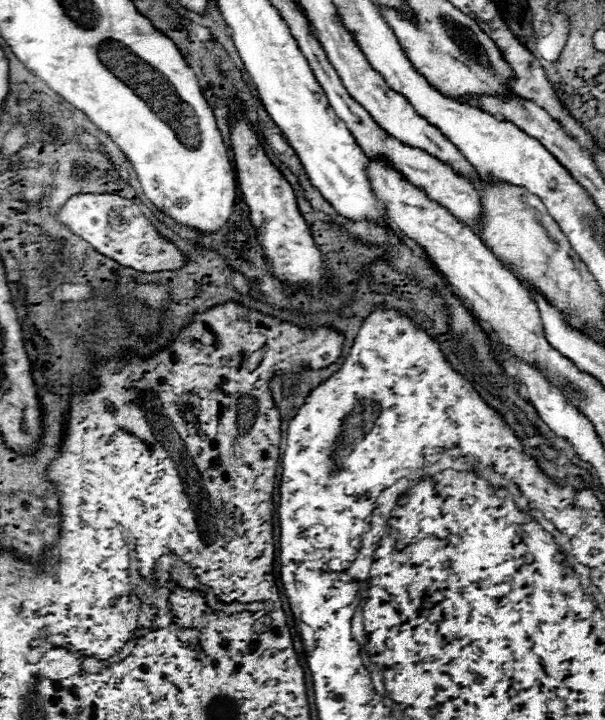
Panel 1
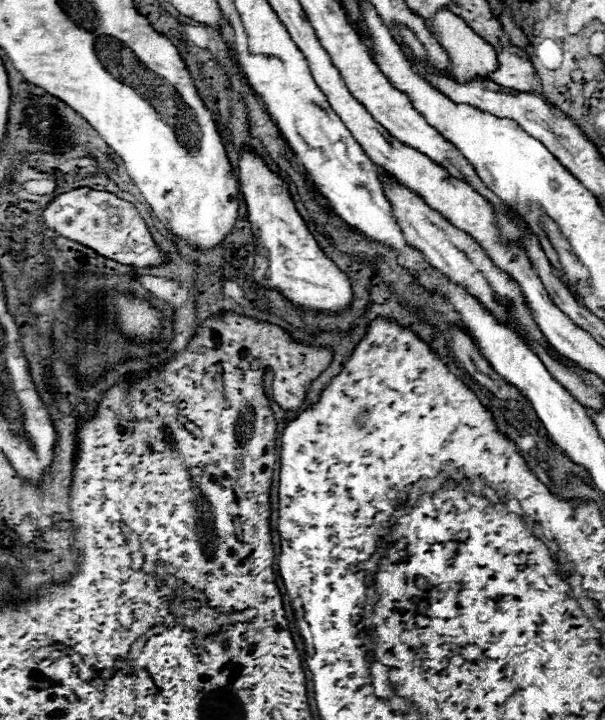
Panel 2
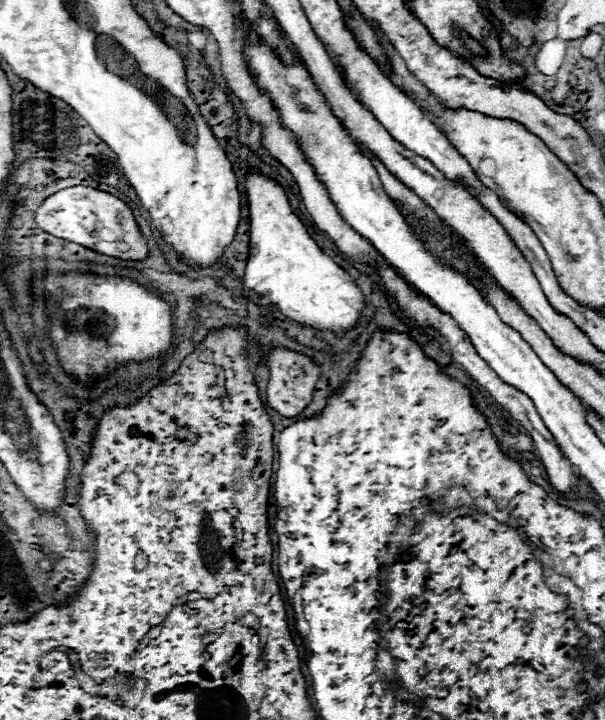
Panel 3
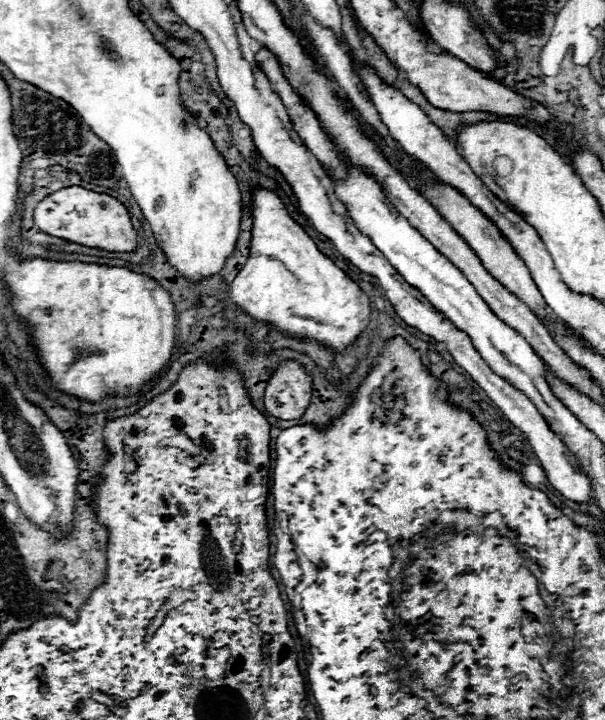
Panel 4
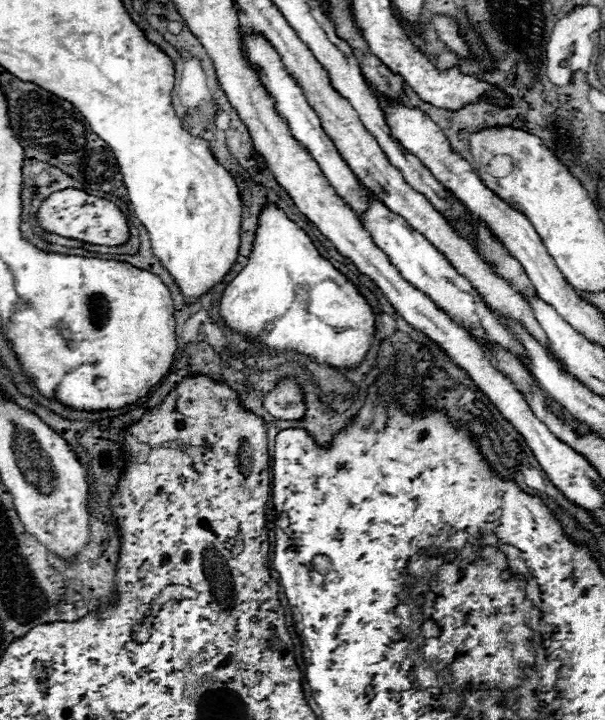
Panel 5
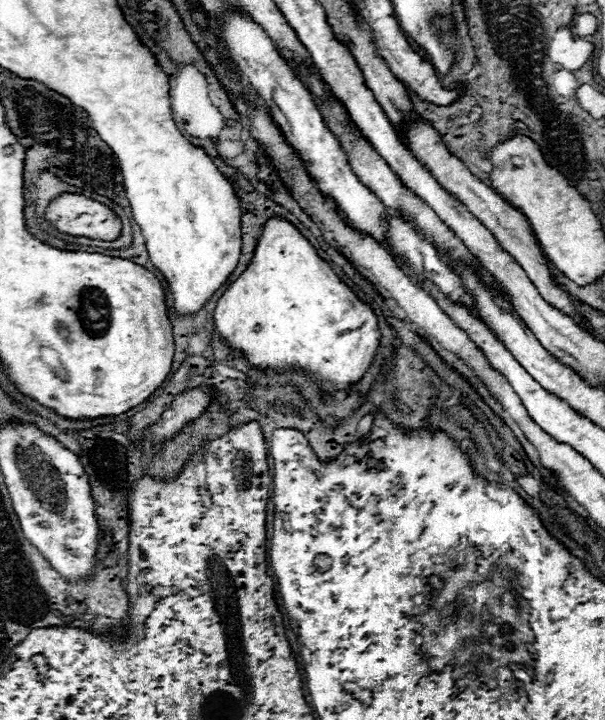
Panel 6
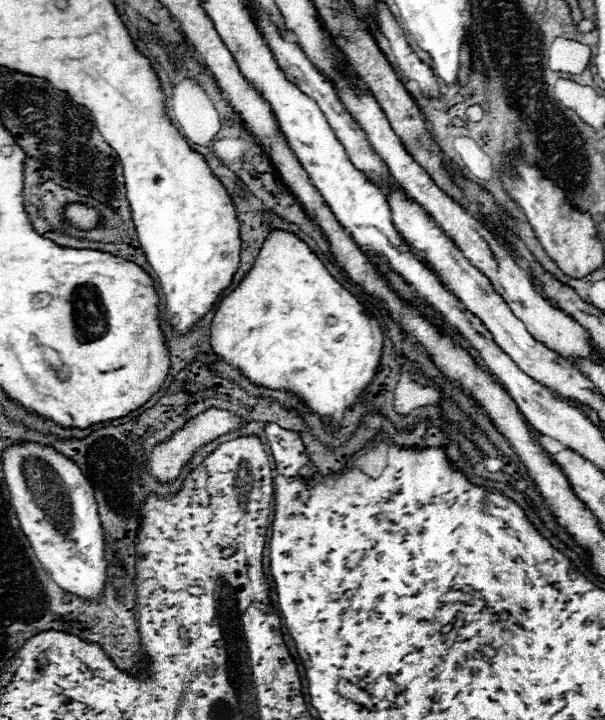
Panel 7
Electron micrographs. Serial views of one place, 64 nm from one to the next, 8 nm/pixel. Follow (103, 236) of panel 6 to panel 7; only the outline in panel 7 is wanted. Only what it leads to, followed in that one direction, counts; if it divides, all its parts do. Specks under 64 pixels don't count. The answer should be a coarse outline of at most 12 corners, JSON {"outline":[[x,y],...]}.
{"outline":[[72,204],[66,218],[72,226],[94,228],[98,212],[82,204]]}

